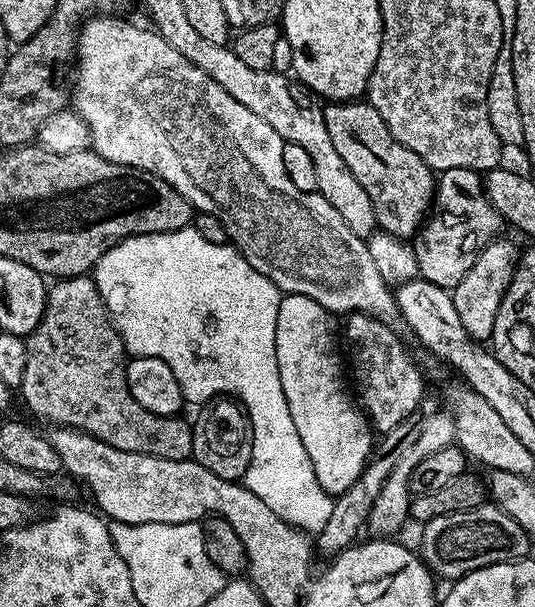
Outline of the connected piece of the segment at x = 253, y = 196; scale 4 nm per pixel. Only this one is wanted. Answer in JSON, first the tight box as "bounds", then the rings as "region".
{"bounds":[73,16,397,324],"region":[[[96,16],[86,19],[79,27],[79,37],[77,39],[77,62],[79,58],[79,75],[75,78],[75,94],[73,90],[73,109],[79,117],[85,120],[85,124],[91,133],[90,149],[100,154],[105,160],[113,164],[122,166],[132,166],[138,170],[144,170],[150,174],[157,175],[161,180],[165,180],[181,196],[185,196],[191,201],[192,207],[203,208],[208,204],[207,198],[211,201],[210,209],[222,218],[222,224],[226,227],[230,241],[237,244],[237,248],[257,268],[257,272],[267,275],[267,279],[274,284],[283,294],[300,294],[309,296],[311,300],[317,300],[332,316],[350,316],[353,314],[371,314],[388,324],[394,323],[397,318],[395,296],[392,287],[383,279],[381,272],[377,272],[377,264],[373,264],[373,256],[369,256],[369,248],[366,241],[351,233],[340,212],[329,204],[329,200],[320,196],[308,196],[297,190],[293,180],[289,178],[289,172],[285,168],[285,160],[282,158],[284,140],[277,131],[265,122],[256,112],[251,112],[244,104],[238,103],[227,92],[221,84],[211,78],[199,66],[194,66],[187,57],[177,48],[170,46],[164,38],[154,29],[146,28],[142,30],[139,26],[134,26],[131,22],[122,22],[116,16]]]}

